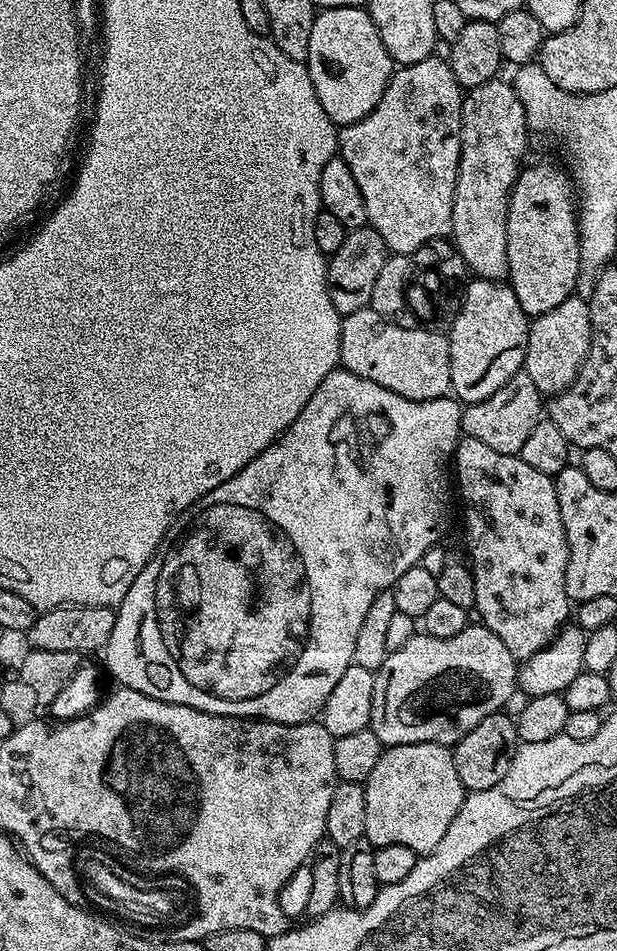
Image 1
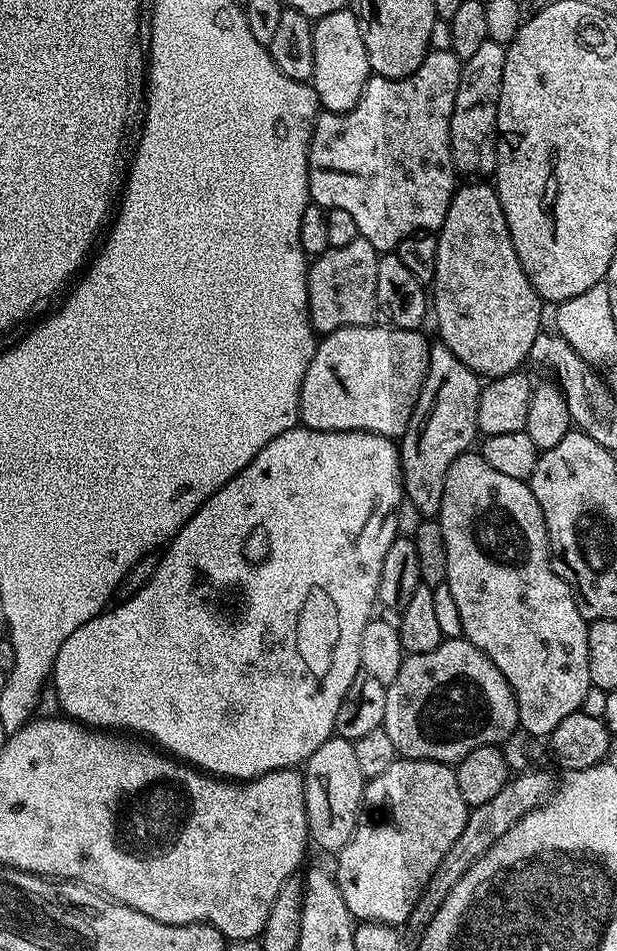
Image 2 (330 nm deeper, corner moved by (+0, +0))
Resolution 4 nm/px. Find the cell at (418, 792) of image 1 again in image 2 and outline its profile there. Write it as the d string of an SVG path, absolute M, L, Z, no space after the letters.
M398 758L383 774L371 777L364 786L364 807L356 823L352 840L335 857L336 885L346 902L346 910L357 921L373 920L379 924L402 926L414 910L414 902L430 882L438 862L442 862L446 850L454 846L458 834L466 826L468 803L458 790L458 778L447 764L433 760L405 760Z

